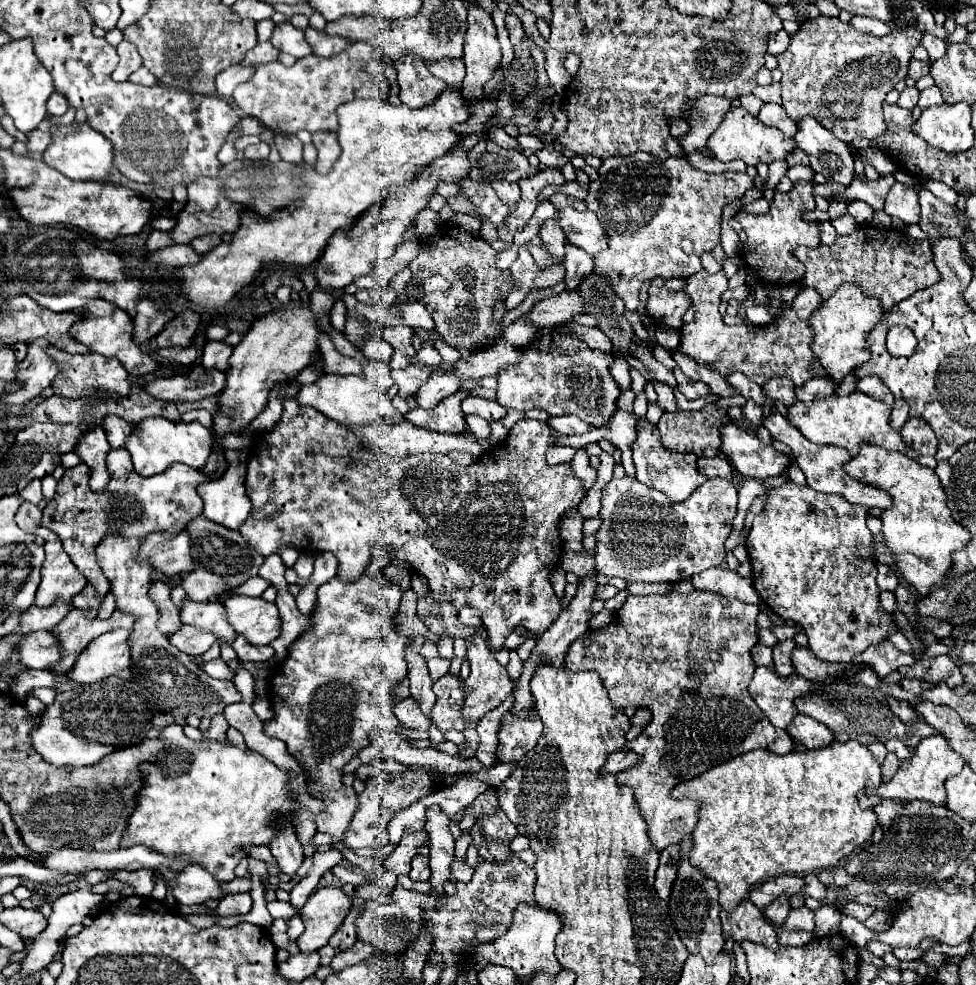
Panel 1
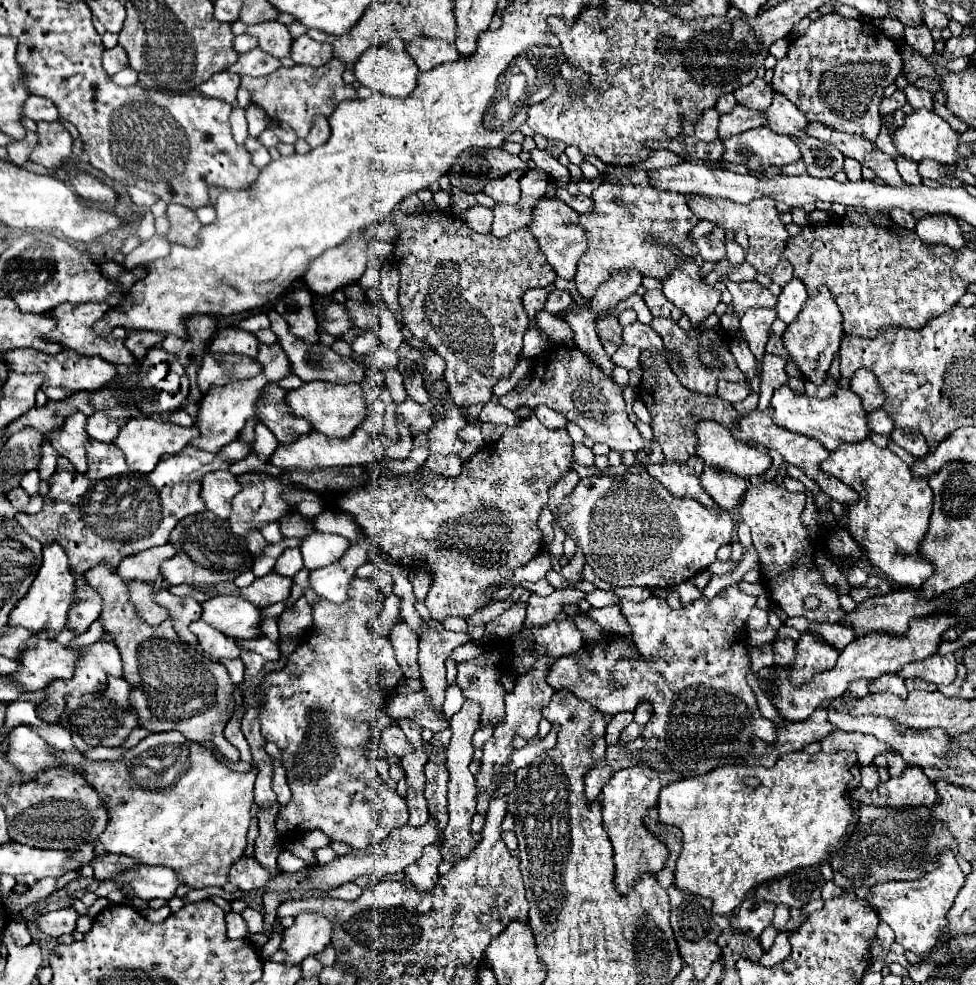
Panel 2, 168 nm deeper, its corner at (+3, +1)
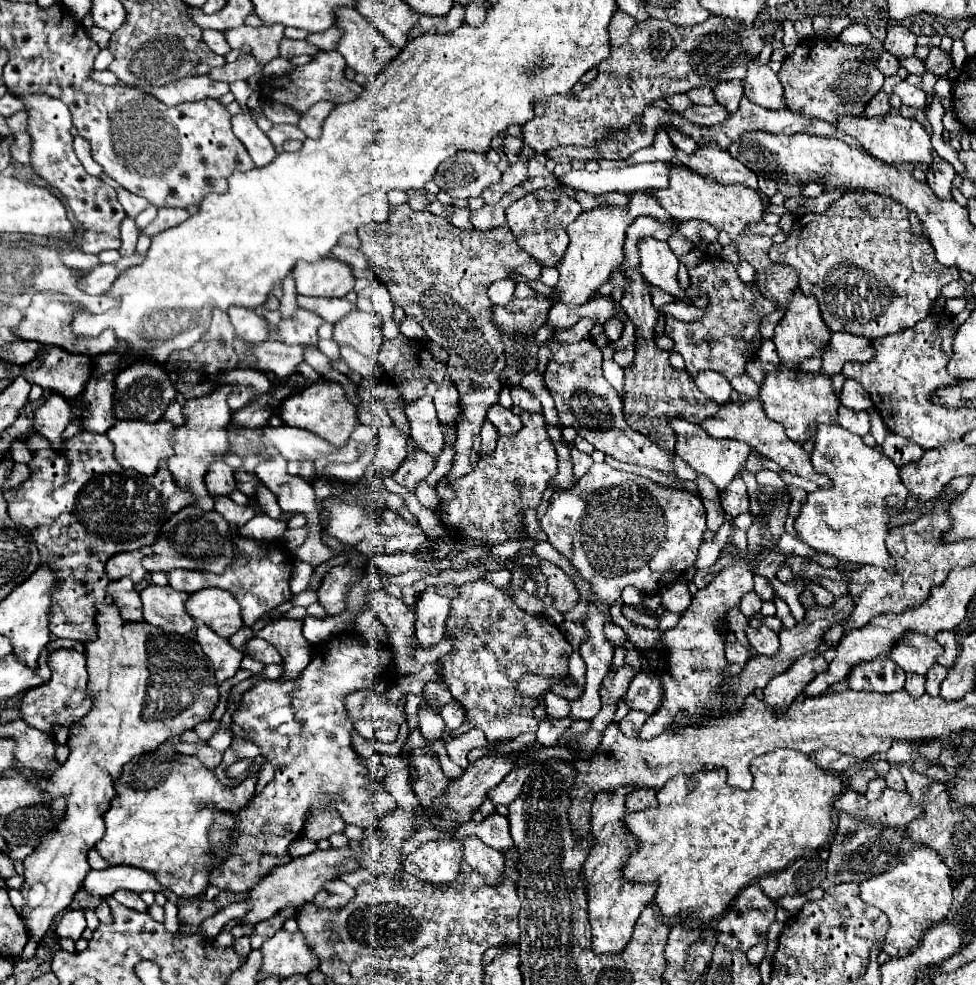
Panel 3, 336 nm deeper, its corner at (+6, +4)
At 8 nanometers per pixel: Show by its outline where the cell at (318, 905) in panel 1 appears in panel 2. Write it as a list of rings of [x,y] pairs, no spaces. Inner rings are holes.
[[[301,914],[291,928],[285,928],[281,950],[285,952],[285,966],[297,966],[307,956],[315,956],[331,944],[331,924],[323,916]]]

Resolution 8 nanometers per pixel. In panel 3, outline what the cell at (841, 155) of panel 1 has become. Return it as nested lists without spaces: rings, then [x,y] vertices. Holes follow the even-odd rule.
[[[750,63],[744,77],[744,97],[766,109],[786,109],[786,97],[778,75],[768,65]]]

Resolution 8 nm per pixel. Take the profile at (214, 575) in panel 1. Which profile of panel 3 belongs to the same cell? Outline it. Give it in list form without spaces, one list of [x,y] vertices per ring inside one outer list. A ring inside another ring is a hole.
[[[196,505],[184,507],[174,517],[166,521],[158,539],[152,545],[154,555],[142,561],[146,571],[164,571],[170,573],[172,569],[190,569],[190,571],[210,571],[210,573],[224,573],[230,561],[234,559],[234,545],[230,537],[230,525],[222,519],[216,511],[202,511]]]

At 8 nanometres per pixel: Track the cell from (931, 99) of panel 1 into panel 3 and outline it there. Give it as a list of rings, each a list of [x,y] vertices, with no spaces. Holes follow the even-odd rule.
[[[902,81],[894,87],[894,95],[898,95],[904,105],[910,105],[914,109],[924,109],[926,107],[926,93],[922,89],[906,83],[906,81]]]

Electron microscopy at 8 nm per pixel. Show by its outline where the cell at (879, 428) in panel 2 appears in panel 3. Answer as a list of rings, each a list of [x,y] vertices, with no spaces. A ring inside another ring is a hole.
[[[838,409],[838,423],[852,431],[854,435],[860,435],[864,437],[868,431],[870,431],[870,415],[868,411],[852,411],[852,409]]]

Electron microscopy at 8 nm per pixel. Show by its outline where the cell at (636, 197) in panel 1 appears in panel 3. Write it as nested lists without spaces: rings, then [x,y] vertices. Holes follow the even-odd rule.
[[[650,191],[648,193],[632,193],[626,207],[604,205],[604,207],[598,207],[592,211],[582,211],[578,215],[578,219],[568,229],[570,245],[558,265],[560,281],[556,283],[556,291],[560,293],[560,301],[580,305],[592,297],[592,293],[624,261],[622,247],[624,247],[626,229],[634,223],[636,217],[642,217],[642,215],[650,215],[668,227],[676,227],[676,221],[670,217],[670,213],[666,213],[666,209],[662,209],[662,205],[658,205],[658,199]]]

